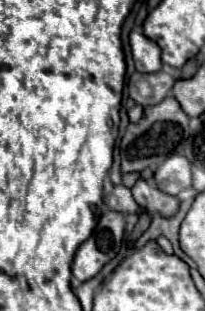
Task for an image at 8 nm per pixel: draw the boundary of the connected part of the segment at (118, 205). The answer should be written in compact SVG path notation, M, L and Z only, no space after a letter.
M116 185L114 187L114 191L106 197L106 205L108 205L108 209L118 211L118 213L124 213L124 215L140 213L140 205L134 203L132 191L126 189L124 185Z

